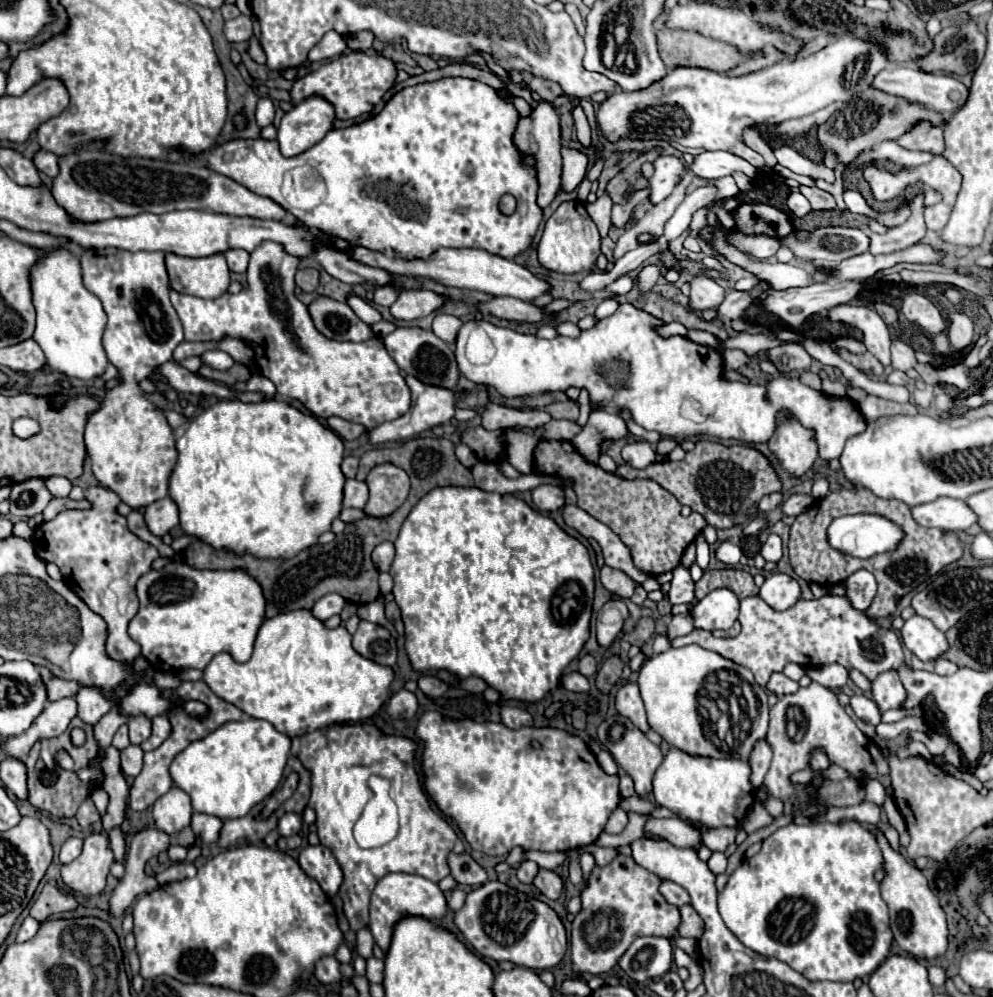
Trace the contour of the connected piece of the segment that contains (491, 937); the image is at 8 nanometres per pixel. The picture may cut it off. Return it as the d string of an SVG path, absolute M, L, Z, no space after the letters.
M487 881L471 891L465 905L455 911L455 927L463 933L465 941L481 955L493 961L511 961L527 969L551 969L567 951L565 927L557 913L539 899L529 899L499 881Z

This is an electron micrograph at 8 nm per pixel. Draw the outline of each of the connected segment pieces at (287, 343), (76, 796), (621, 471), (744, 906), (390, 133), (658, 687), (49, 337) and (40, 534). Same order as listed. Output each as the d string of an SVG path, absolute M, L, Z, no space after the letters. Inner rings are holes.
M265 241L261 249L251 253L247 289L237 295L201 299L171 291L171 305L181 319L185 341L221 341L223 337L243 341L253 349L261 375L275 383L277 393L301 401L317 419L337 415L373 429L405 415L411 405L411 393L383 339L341 343L317 333L313 321L309 321L307 307L295 297L293 277L297 265L297 257L289 257L281 253L281 245ZM261 359L265 359L263 367Z
M75 717L71 723L69 723L69 727L67 727L67 731L65 733L61 733L59 737L53 737L53 739L41 739L41 741L37 741L37 745L33 745L33 749L29 751L29 757L27 757L27 775L29 775L29 779L27 779L27 785L29 785L29 803L35 807L35 809L39 809L39 811L47 811L47 813L51 813L53 817L57 817L57 819L61 819L61 817L73 817L75 813L77 813L77 809L79 809L79 805L87 799L87 795L89 795L89 791L81 785L81 781L77 779L77 771L85 765L85 761L89 761L89 757L93 757L93 753L97 751L97 743L93 741L93 727L91 725L85 725L79 717ZM75 727L81 727L83 731L85 731L85 735L87 735L87 741L81 745L81 747L75 747L73 743L71 743L71 729L75 729ZM59 749L67 749L69 751L69 755L73 757L73 761L75 761L75 767L71 769L71 771L63 771L59 765L57 765L57 761L55 761L55 753L59 751Z
M697 441L695 449L689 451L681 461L661 461L645 469L619 465L617 475L625 479L645 477L657 481L663 489L673 493L681 505L687 505L695 513L701 513L705 521L715 529L729 529L753 519L761 495L781 489L775 469L757 449L747 445L725 447L713 441Z
M843 821L843 823L817 823L817 825L787 825L777 829L771 837L763 841L763 847L757 855L751 859L745 859L739 869L735 869L725 885L725 889L719 893L719 913L729 927L729 931L751 951L763 955L763 957L775 957L789 967L797 969L801 975L805 975L809 981L855 981L869 977L887 957L891 949L891 929L889 929L889 913L887 905L881 899L879 883L875 881L875 871L883 869L883 855L877 843L877 837L873 831L865 829L857 821Z
M445 77L405 87L389 99L379 115L345 129L331 129L317 145L297 157L283 157L277 141L245 139L213 147L197 155L197 159L205 159L209 169L231 177L253 193L273 199L295 215L297 221L313 229L333 229L333 233L345 233L345 237L349 237L349 233L361 233L369 245L389 245L389 249L409 253L409 257L413 257L413 253L433 253L433 249L441 247L469 247L513 259L531 245L543 217L537 205L535 159L531 155L525 159L513 143L517 123L517 109L489 85L475 79ZM301 165L315 167L327 183L327 199L313 211L293 209L281 195L283 175ZM505 193L517 199L517 209L509 217L501 215L497 209Z
M685 645L685 647L671 647L669 651L661 653L661 655L653 655L649 657L641 671L639 671L639 689L641 689L641 697L645 703L645 711L647 711L647 721L649 727L653 731L657 731L663 741L667 741L671 747L677 747L689 755L695 757L713 757L713 759L729 759L729 757L739 757L743 761L749 761L749 753L753 751L755 743L765 739L767 735L767 721L769 721L769 707L767 707L767 695L765 689L759 687L753 681L753 673L725 657L721 657L719 653L707 651L699 645ZM719 669L725 671L735 671L737 675L741 675L745 681L749 681L753 685L753 691L759 699L759 717L751 723L751 729L747 731L747 735L743 737L743 741L737 741L735 747L729 747L727 751L721 751L713 741L705 739L703 735L703 725L701 725L701 715L697 711L697 693L705 681L705 677L709 673L715 673Z
M59 249L41 259L31 269L33 305L37 309L37 327L33 339L41 345L47 365L69 379L97 379L105 373L107 357L101 345L107 315L101 301L83 287L81 265L69 251Z
M89 487L87 489L89 501L93 501L93 509L87 511L61 511L53 521L41 523L35 529L35 551L43 561L55 563L65 583L71 591L75 591L91 611L101 615L109 625L109 637L107 637L107 653L109 657L117 661L131 661L139 657L141 647L137 641L133 641L127 633L127 623L131 621L131 615L121 615L117 611L117 603L109 583L117 577L123 577L127 581L137 581L141 575L151 571L151 563L159 557L157 549L139 537L133 537L125 525L125 517L117 515L115 505L119 503L119 497L105 487Z

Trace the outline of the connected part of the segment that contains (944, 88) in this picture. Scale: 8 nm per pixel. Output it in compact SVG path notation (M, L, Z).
M905 65L905 67L881 71L881 73L875 77L873 87L881 89L881 91L885 91L885 93L897 95L897 97L905 97L905 99L909 99L909 101L925 103L925 105L929 105L931 109L941 111L941 113L945 113L945 115L953 115L959 107L965 105L965 101L967 101L967 97L969 97L969 89L967 89L959 79L955 79L953 75L921 73L921 69L917 69L917 67L913 67L913 65Z

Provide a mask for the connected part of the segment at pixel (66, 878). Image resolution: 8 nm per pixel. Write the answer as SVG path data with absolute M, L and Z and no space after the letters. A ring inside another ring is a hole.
M93 833L85 839L83 853L77 861L61 867L63 883L81 895L99 895L107 885L109 867L113 863L113 851L109 839L101 833Z

